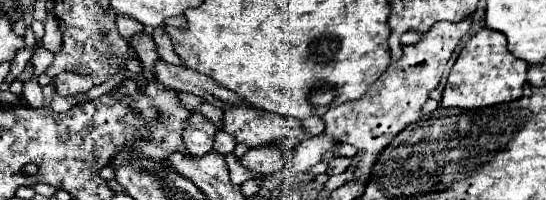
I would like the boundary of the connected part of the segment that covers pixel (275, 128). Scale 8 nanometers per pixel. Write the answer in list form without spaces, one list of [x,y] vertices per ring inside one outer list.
[[[230,107],[230,109],[226,109],[224,111],[224,131],[234,135],[238,143],[246,143],[248,147],[270,145],[274,139],[280,139],[280,137],[294,137],[298,141],[312,137],[310,133],[304,131],[302,121],[292,119],[292,117],[284,117],[280,113],[264,113],[264,111],[252,109],[252,107]]]

